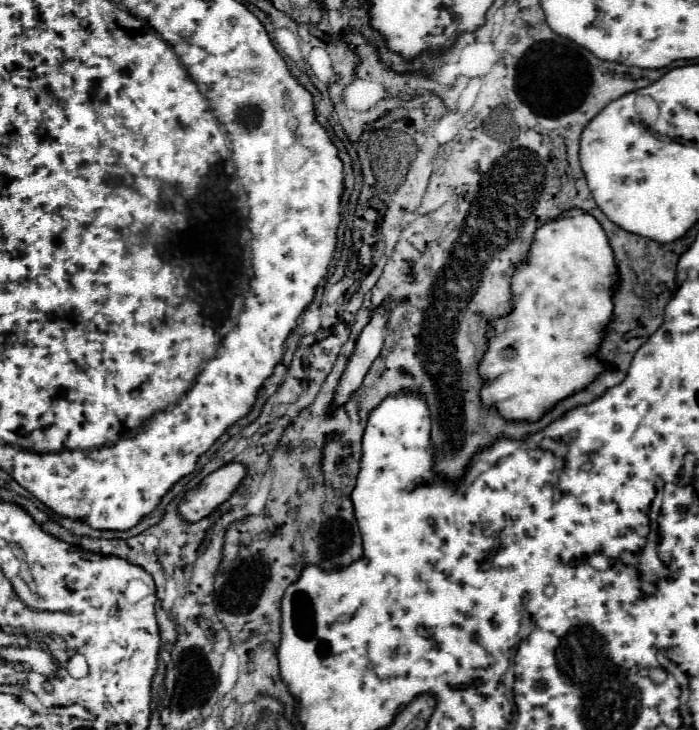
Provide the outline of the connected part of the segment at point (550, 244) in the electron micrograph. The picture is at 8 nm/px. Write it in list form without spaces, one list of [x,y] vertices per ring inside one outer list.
[[[573,211],[573,215],[565,215],[561,223],[541,227],[537,239],[533,239],[533,255],[529,255],[529,263],[519,267],[513,275],[511,289],[515,295],[515,309],[509,317],[493,323],[495,341],[489,345],[489,351],[481,361],[481,375],[493,379],[489,391],[485,391],[485,399],[497,399],[501,411],[505,411],[509,419],[529,421],[539,419],[541,411],[553,407],[553,401],[561,401],[591,383],[601,373],[601,363],[593,353],[601,343],[601,331],[597,331],[597,327],[607,323],[609,311],[613,311],[613,301],[609,299],[613,279],[617,279],[613,251],[597,219]]]

